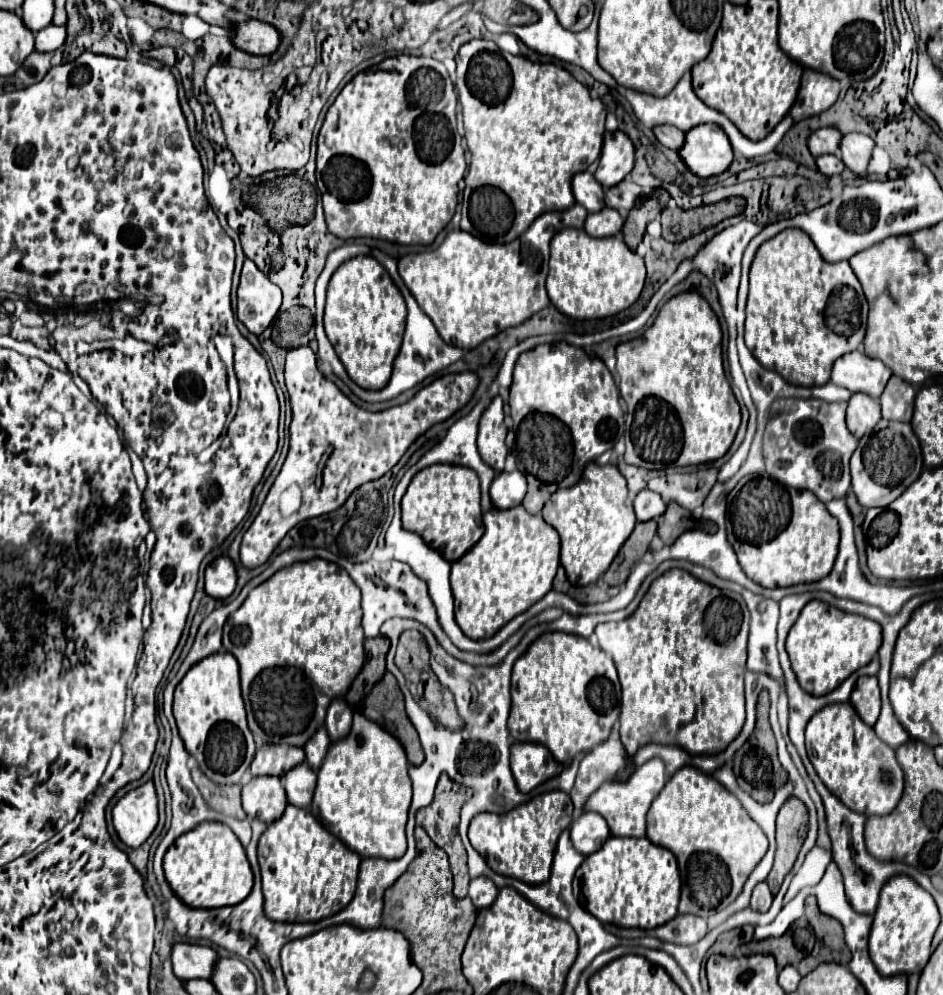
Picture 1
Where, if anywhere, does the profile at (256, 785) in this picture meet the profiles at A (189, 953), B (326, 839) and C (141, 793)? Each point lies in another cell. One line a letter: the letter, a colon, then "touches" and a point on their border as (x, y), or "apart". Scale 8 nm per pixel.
A: apart
B: touches (279, 817)
C: apart

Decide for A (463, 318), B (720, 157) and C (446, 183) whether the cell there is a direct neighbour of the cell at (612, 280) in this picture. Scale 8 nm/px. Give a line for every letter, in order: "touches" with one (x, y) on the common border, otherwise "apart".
A: touches (548, 270)
B: apart
C: apart

